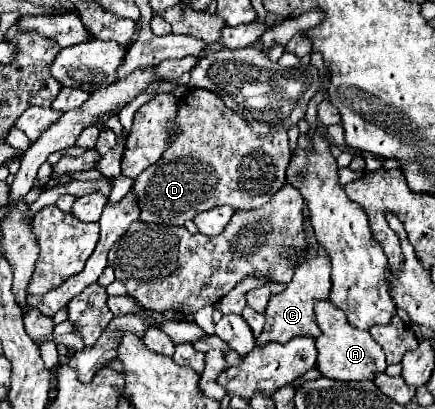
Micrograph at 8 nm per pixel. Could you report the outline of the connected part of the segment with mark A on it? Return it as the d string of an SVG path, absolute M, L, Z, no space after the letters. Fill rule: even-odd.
M330 300L316 304L316 320L322 330L322 336L316 338L316 348L318 348L316 370L322 376L332 380L352 382L352 380L372 380L378 372L386 370L382 346L370 336L370 332L358 332L358 328L350 326L346 314L338 310Z

